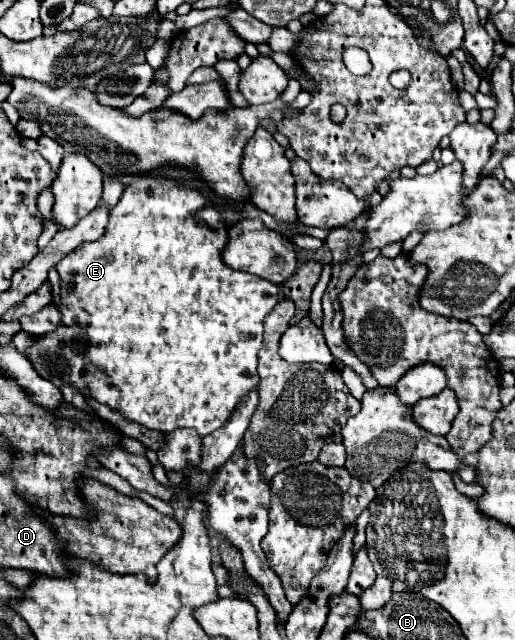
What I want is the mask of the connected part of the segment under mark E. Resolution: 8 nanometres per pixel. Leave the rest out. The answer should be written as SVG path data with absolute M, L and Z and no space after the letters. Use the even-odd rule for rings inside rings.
M141 176L133 184L129 184L119 200L119 204L111 210L109 214L109 224L103 234L103 238L95 242L85 242L75 250L75 254L69 254L59 262L57 272L61 276L61 304L57 306L63 314L63 324L69 330L65 338L51 338L45 336L35 344L29 352L29 360L35 364L35 370L43 376L53 380L69 380L79 392L83 388L91 390L91 396L99 400L101 404L111 406L113 410L119 410L125 418L139 422L147 426L149 430L157 432L171 432L175 428L185 428L191 426L195 428L201 436L211 434L227 418L231 416L231 410L235 410L237 402L243 398L243 394L249 394L251 390L257 390L259 384L259 348L263 346L263 318L275 308L279 302L279 286L273 282L267 282L265 278L255 278L255 274L239 272L223 264L223 250L227 246L227 226L219 214L219 210L209 202L209 198L193 186L187 186L179 180L173 178L163 178L163 176Z

